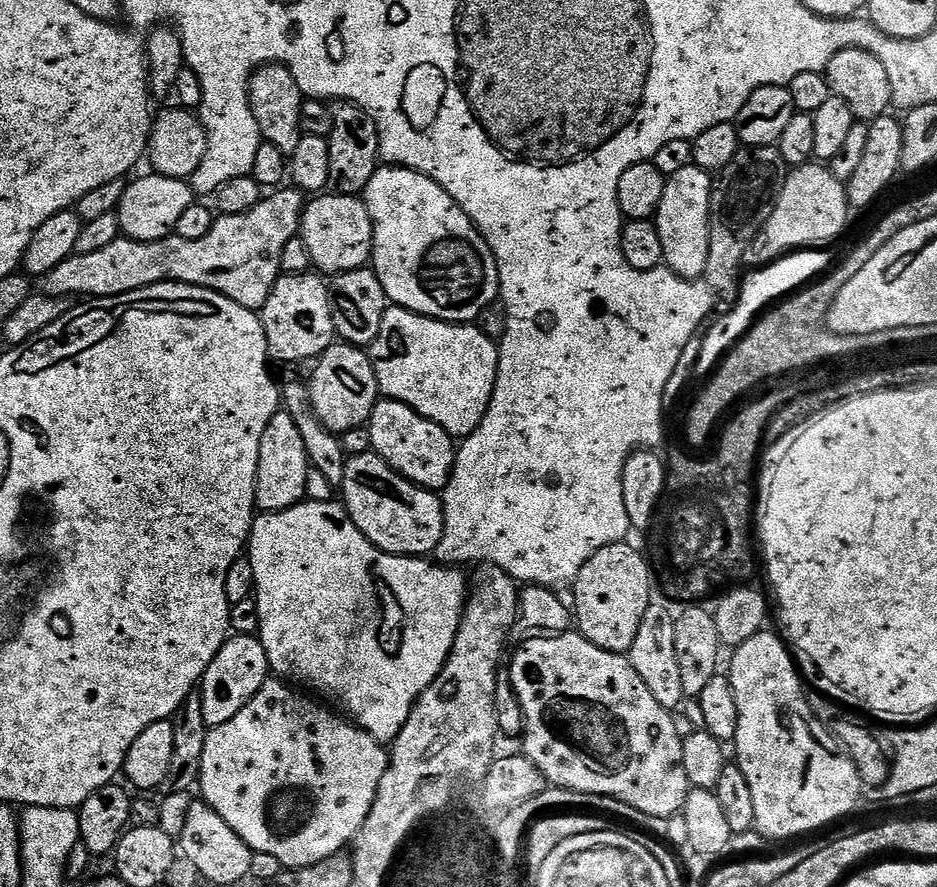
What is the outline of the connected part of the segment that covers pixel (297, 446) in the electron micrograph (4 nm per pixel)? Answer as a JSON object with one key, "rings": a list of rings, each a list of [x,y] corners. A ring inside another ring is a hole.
{"rings":[[[279,411],[270,418],[258,446],[258,474],[256,475],[256,507],[261,513],[281,512],[305,499],[306,478],[310,465],[302,434],[294,426],[294,418]]]}

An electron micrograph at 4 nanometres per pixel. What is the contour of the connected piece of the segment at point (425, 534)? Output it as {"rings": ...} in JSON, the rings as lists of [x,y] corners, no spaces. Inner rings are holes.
{"rings":[[[371,450],[345,459],[342,491],[348,517],[374,547],[395,556],[424,558],[435,553],[444,529],[444,502],[437,493],[411,484]]]}

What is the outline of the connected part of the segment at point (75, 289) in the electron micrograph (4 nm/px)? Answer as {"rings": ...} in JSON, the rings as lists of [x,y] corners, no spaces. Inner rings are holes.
{"rings":[[[292,186],[273,191],[269,196],[272,197],[269,200],[268,197],[261,199],[260,204],[246,214],[213,219],[210,234],[206,234],[206,238],[198,238],[198,242],[190,242],[175,234],[166,237],[165,240],[154,242],[121,238],[110,242],[110,246],[105,246],[103,250],[98,250],[94,254],[73,254],[70,258],[66,258],[66,262],[54,266],[54,270],[50,270],[50,274],[42,278],[43,295],[61,298],[121,296],[124,292],[133,292],[151,284],[175,282],[209,288],[238,302],[238,306],[259,310],[266,302],[277,276],[281,275],[280,255],[286,242],[297,239],[300,231],[300,216],[304,213],[306,203],[305,193]]]}

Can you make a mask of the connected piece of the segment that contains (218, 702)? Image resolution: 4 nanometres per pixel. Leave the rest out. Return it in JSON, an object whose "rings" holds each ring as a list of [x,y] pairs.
{"rings":[[[229,635],[228,641],[214,654],[214,662],[204,671],[204,679],[199,685],[202,714],[206,718],[209,729],[222,726],[262,690],[262,686],[270,678],[270,669],[266,650],[256,636]]]}

